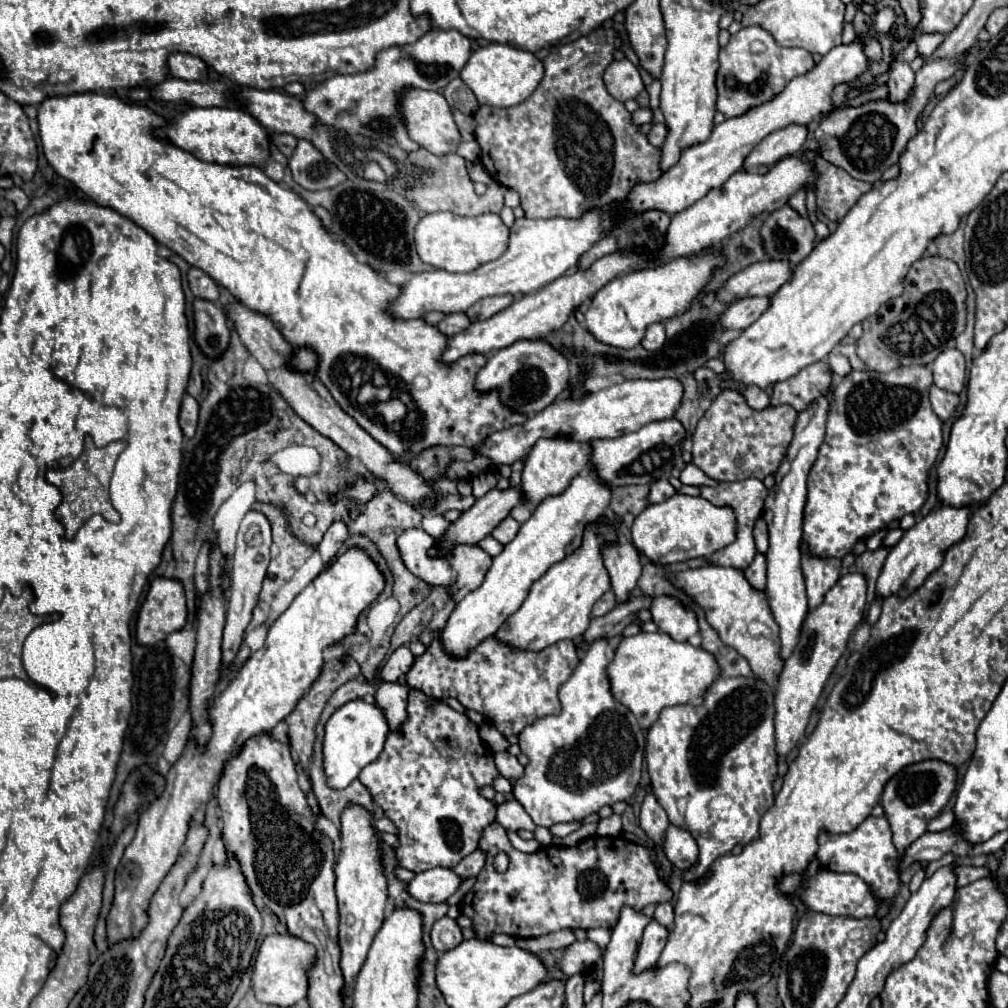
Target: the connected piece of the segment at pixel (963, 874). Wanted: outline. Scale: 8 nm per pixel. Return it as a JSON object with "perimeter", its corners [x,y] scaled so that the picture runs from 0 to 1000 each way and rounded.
{"perimeter":[[[947,860],[947,870],[949,870],[949,880],[957,880],[973,870],[981,870],[983,862],[981,860]]]}

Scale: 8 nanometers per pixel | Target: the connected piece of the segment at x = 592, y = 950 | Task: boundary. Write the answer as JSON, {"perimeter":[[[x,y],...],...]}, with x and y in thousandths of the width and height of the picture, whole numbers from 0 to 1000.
{"perimeter":[[[570,934],[564,939],[561,939],[559,949],[553,951],[553,959],[561,965],[561,969],[566,969],[570,965],[576,965],[578,961],[590,957],[590,953],[598,947],[598,941],[592,939],[588,934]]]}

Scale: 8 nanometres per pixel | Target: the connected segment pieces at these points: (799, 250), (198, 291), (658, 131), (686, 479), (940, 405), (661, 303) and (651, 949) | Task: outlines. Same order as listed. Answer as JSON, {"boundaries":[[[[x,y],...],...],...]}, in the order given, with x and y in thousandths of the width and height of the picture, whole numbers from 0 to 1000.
{"boundaries":[[[[783,203],[765,209],[753,225],[761,257],[793,263],[809,245],[809,227],[803,215],[793,213]]],[[[189,265],[186,271],[186,279],[188,279],[188,285],[189,285],[193,295],[203,297],[203,299],[215,299],[217,297],[215,281],[205,271],[201,271],[199,267]]],[[[648,124],[648,128],[642,132],[642,138],[648,146],[656,146],[660,140],[660,132],[662,132],[660,124]]],[[[682,459],[682,463],[676,467],[676,471],[674,471],[674,477],[678,479],[678,481],[703,481],[703,483],[707,483],[707,481],[711,481],[705,473],[701,473],[691,461],[688,461],[688,459]]],[[[924,384],[922,388],[922,396],[924,396],[924,404],[928,408],[928,412],[934,416],[934,418],[939,418],[945,410],[947,410],[947,404],[951,402],[951,394],[943,388],[934,388],[932,384]]],[[[705,245],[689,257],[674,255],[660,263],[626,269],[618,275],[606,277],[586,297],[586,303],[580,311],[582,328],[600,342],[628,346],[636,340],[642,322],[678,311],[689,293],[699,285],[707,267],[713,263],[717,263],[717,255],[711,251],[711,245]]],[[[646,914],[640,920],[638,932],[636,932],[636,939],[628,957],[628,965],[638,965],[642,961],[646,961],[650,957],[650,953],[654,951],[658,939],[660,939],[660,932],[662,932],[662,922],[658,918],[654,918],[652,914]]]]}

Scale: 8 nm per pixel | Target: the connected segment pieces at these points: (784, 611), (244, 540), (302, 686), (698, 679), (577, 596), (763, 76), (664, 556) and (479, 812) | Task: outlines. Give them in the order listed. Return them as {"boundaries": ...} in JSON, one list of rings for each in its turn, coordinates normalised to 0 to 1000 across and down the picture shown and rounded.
{"boundaries":[[[[809,396],[799,408],[793,410],[789,422],[789,434],[783,443],[783,449],[769,471],[769,483],[763,487],[757,503],[757,515],[763,523],[763,547],[761,547],[761,582],[759,592],[763,604],[773,620],[773,638],[775,654],[783,654],[791,634],[795,630],[795,618],[801,610],[801,590],[799,574],[795,566],[795,519],[797,519],[797,501],[801,493],[801,471],[811,455],[811,447],[818,434],[818,416],[822,408],[822,396]]],[[[247,507],[237,523],[235,531],[235,547],[231,557],[231,580],[227,586],[227,600],[223,610],[223,624],[221,624],[221,640],[219,640],[219,658],[225,662],[237,648],[243,624],[249,616],[249,606],[255,598],[255,590],[259,586],[259,576],[263,572],[267,561],[267,545],[269,545],[269,521],[257,507]]],[[[346,545],[342,551],[334,553],[332,559],[326,561],[324,566],[320,566],[316,572],[313,572],[313,576],[309,576],[293,592],[293,596],[287,600],[287,604],[267,622],[263,640],[257,646],[249,648],[245,658],[237,664],[237,668],[223,682],[223,686],[219,686],[217,689],[211,691],[211,697],[205,703],[207,705],[205,713],[211,723],[207,735],[203,739],[199,739],[199,737],[195,737],[195,733],[188,731],[180,751],[170,759],[166,771],[164,771],[164,785],[138,811],[136,826],[120,850],[120,856],[114,866],[114,894],[112,894],[112,902],[106,910],[108,936],[120,934],[120,932],[132,932],[142,924],[142,920],[146,918],[148,892],[152,890],[152,886],[156,884],[162,870],[168,866],[168,862],[178,852],[178,848],[182,844],[180,840],[184,838],[184,832],[186,832],[188,816],[191,814],[191,809],[213,789],[213,781],[219,773],[223,755],[233,751],[245,733],[249,733],[257,727],[269,727],[269,723],[291,705],[297,691],[309,682],[309,678],[314,674],[314,670],[320,662],[318,646],[322,646],[326,640],[338,636],[340,632],[344,632],[346,628],[352,626],[356,608],[374,594],[374,590],[380,586],[380,582],[382,582],[382,574],[376,568],[374,561],[358,545]]],[[[632,628],[614,636],[606,658],[602,660],[602,672],[608,693],[626,703],[634,719],[642,723],[652,715],[658,701],[695,697],[701,682],[713,672],[713,660],[709,658],[709,652],[695,642],[672,638],[660,628]]],[[[602,513],[598,521],[584,521],[580,525],[576,543],[557,559],[551,559],[535,576],[529,578],[519,600],[505,614],[501,614],[501,618],[491,628],[497,638],[515,646],[539,646],[553,636],[574,634],[580,628],[580,622],[584,622],[586,616],[588,598],[606,584],[604,568],[600,566],[596,555],[596,541],[610,535],[606,523],[610,517],[610,513]]],[[[753,25],[737,27],[733,33],[725,35],[723,43],[713,51],[713,70],[711,70],[711,110],[721,118],[739,114],[739,110],[769,98],[779,84],[791,76],[799,74],[809,66],[805,53],[799,49],[773,47],[767,35]]],[[[670,489],[660,499],[642,501],[626,523],[630,545],[650,561],[664,561],[688,553],[703,553],[705,549],[729,537],[729,511],[725,503],[709,503],[697,493],[684,493]]],[[[408,684],[404,703],[406,713],[394,727],[386,727],[378,749],[358,765],[356,775],[366,783],[370,797],[380,801],[382,811],[386,811],[394,820],[396,838],[392,840],[392,848],[398,860],[410,866],[430,860],[451,860],[459,850],[473,842],[479,822],[491,814],[491,799],[487,795],[479,795],[479,789],[475,789],[475,781],[487,779],[495,769],[489,757],[489,747],[479,739],[473,719],[445,699],[430,697],[418,686]]]]}

